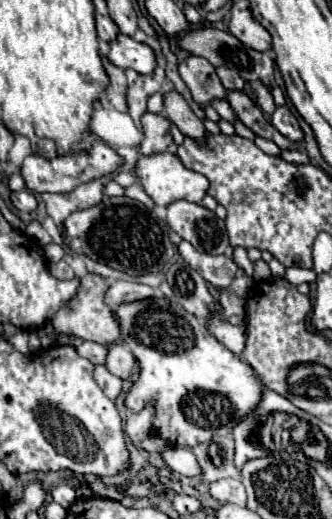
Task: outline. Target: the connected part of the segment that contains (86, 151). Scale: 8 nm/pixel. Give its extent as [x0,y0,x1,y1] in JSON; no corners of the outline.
[20,133,124,193]

